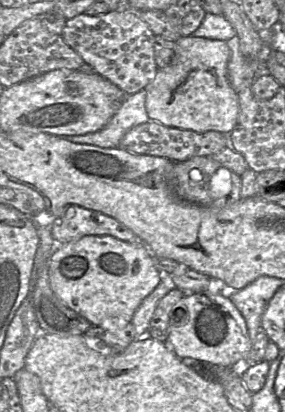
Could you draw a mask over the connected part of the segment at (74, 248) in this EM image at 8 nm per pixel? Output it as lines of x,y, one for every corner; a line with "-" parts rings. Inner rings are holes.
87,235
56,245
49,257
48,267
50,285
55,296
94,327
100,327
110,317
124,319
128,324
142,301
162,281
162,273
155,267
153,254
144,243
129,243
112,236

